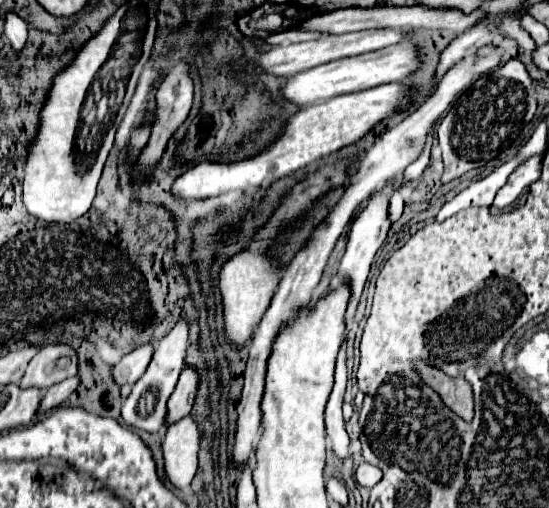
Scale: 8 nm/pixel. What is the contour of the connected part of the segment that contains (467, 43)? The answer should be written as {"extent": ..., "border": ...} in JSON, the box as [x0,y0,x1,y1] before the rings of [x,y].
{"extent":[435,30,493,84],"border":[[[471,30],[471,34],[457,36],[441,52],[441,60],[439,60],[439,66],[437,66],[435,84],[441,82],[441,76],[447,72],[447,68],[451,68],[451,62],[459,62],[459,58],[465,58],[467,54],[475,54],[475,50],[479,50],[479,46],[483,46],[483,42],[493,42],[491,34],[487,34],[487,30]]]}

